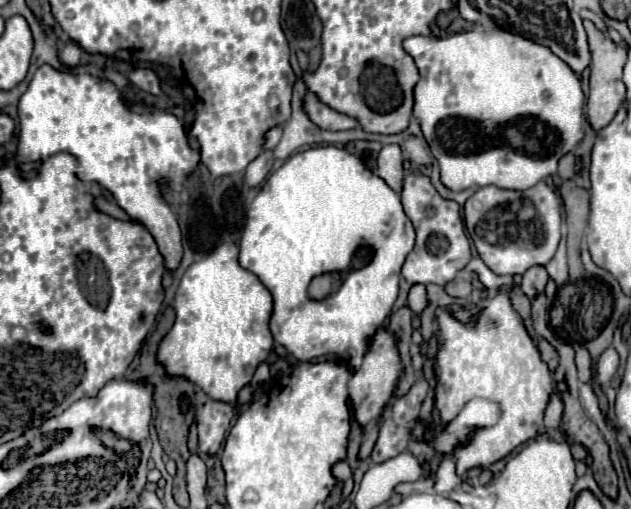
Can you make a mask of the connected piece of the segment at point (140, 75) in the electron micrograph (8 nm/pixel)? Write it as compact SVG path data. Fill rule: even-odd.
M135 69L129 73L129 79L133 85L141 87L145 93L161 95L161 85L159 85L159 79L155 79L153 69Z

